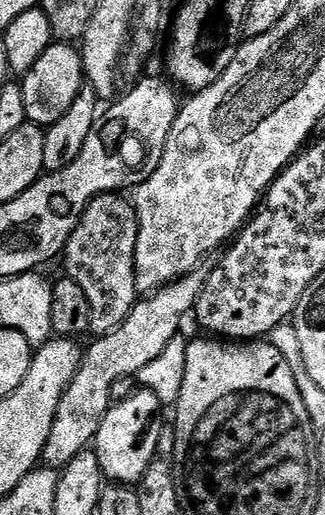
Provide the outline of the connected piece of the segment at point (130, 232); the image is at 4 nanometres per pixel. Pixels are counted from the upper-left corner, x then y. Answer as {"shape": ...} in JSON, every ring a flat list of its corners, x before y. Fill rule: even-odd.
{"shape":[[107,192,95,196,86,206,74,234,70,234,64,247,62,261,66,276,82,286,89,302,89,326,96,336,106,336,118,330,135,306,136,247,138,246,138,222,136,206,127,195]]}

